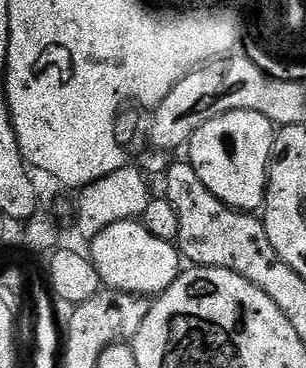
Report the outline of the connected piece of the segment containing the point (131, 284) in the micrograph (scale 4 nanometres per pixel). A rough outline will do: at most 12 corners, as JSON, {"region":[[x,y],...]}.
{"region":[[138,220],[89,244],[113,292],[160,296],[179,277],[172,241]]}

